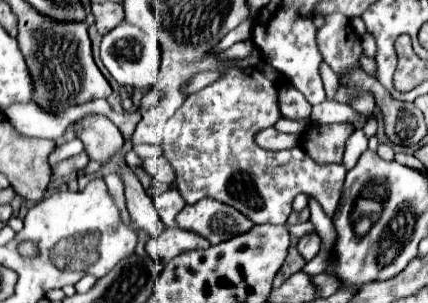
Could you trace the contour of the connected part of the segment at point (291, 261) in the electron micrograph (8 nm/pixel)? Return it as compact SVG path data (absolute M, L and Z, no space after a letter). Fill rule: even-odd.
M292 245L290 249L288 249L288 257L286 257L286 263L282 265L282 269L280 269L280 273L276 274L276 277L273 280L273 287L280 287L290 275L294 275L294 273L298 273L298 271L302 271L302 267L306 265L306 261L304 261L304 257L298 253L298 249Z

